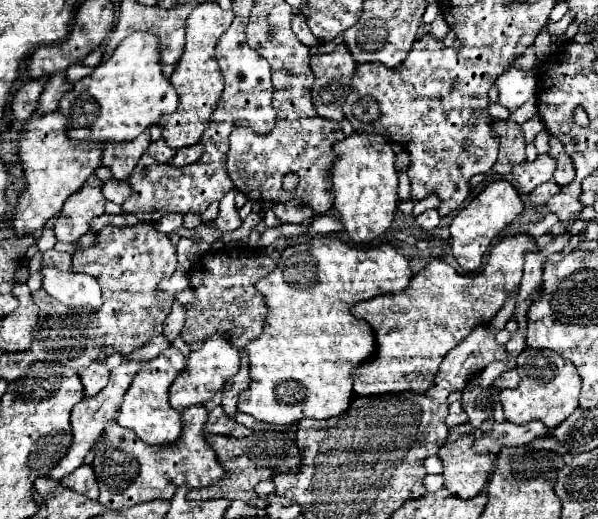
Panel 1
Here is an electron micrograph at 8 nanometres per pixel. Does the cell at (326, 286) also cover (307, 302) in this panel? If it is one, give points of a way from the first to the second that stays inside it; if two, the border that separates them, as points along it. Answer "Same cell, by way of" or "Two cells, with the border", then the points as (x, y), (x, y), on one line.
Same cell, by way of (318, 295)

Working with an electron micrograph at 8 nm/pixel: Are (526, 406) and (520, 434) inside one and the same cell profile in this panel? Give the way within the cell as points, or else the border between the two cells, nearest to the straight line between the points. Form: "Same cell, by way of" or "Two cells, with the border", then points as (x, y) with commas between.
Two cells, with the border (506, 420), (512, 423), (524, 424), (529, 423), (532, 419), (540, 419), (551, 430)

